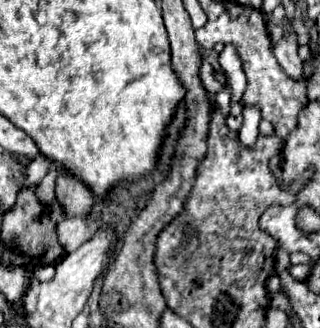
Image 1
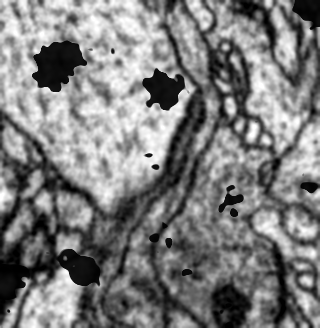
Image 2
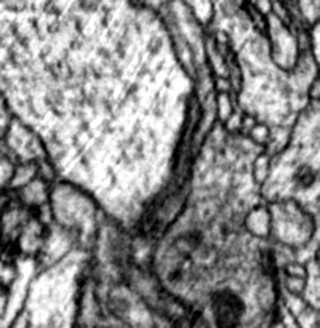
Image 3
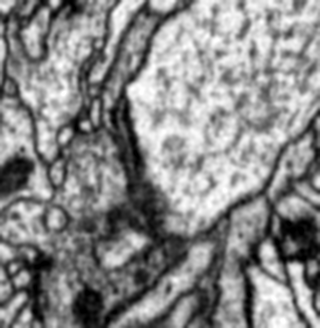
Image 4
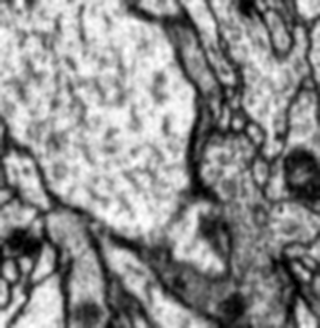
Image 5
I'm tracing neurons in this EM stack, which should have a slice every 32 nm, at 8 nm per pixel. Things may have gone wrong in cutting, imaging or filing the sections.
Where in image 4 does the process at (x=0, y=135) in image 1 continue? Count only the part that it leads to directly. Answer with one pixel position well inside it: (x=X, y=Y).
(x=291, y=164)

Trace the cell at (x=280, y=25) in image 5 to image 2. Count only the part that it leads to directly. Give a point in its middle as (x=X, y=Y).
(x=286, y=41)

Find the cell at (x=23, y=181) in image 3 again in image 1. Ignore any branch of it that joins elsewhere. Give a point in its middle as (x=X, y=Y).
(x=41, y=165)

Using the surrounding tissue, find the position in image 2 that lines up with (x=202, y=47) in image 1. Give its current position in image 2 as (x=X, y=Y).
(x=209, y=46)

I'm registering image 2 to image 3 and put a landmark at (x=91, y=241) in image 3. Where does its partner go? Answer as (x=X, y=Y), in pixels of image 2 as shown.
(x=89, y=248)

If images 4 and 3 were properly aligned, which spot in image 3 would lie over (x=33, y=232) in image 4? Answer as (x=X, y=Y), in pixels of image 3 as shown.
(x=278, y=234)

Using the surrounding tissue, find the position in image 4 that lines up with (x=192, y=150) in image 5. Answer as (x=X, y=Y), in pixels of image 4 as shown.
(x=127, y=152)

